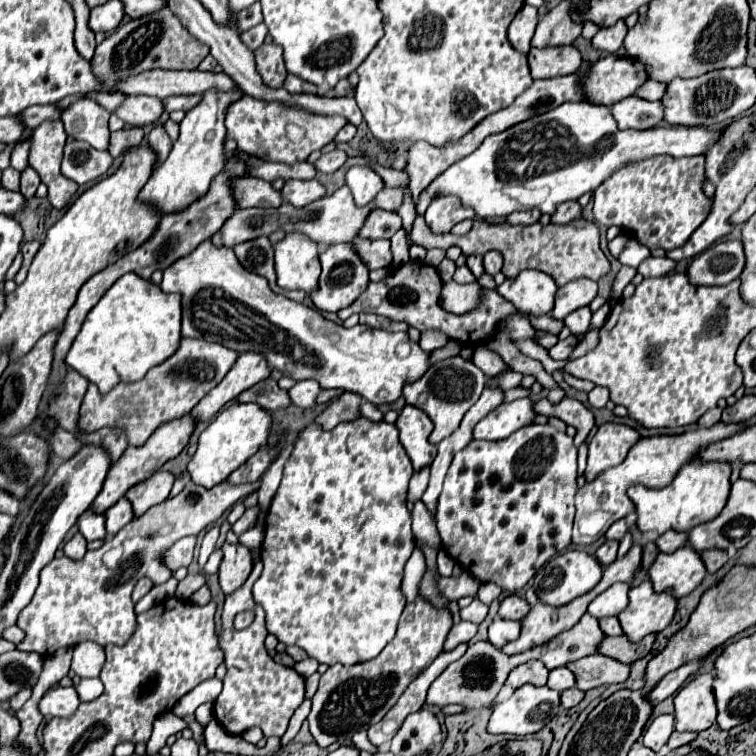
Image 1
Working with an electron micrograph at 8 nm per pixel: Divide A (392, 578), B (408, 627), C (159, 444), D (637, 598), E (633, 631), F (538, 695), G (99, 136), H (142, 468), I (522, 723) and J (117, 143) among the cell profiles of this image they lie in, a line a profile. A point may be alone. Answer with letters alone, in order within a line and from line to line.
A
B
C H
D E
F I
G
J

